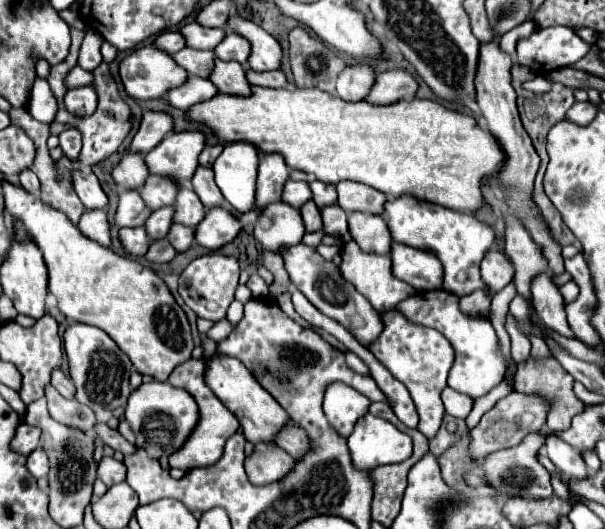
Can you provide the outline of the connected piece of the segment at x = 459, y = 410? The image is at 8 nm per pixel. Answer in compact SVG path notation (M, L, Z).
M445 388L441 398L445 404L445 412L451 414L453 418L467 418L471 408L473 408L473 398L465 396L465 394L457 394L451 388Z

